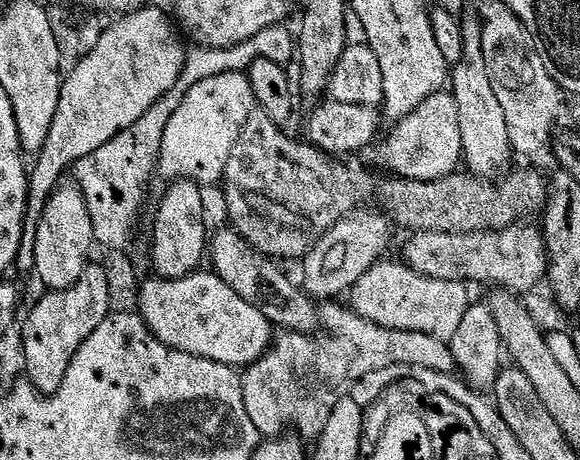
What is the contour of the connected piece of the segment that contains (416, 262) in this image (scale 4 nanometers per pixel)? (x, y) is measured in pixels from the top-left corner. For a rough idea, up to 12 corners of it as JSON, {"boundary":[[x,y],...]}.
{"boundary":[[525,225],[410,234],[415,273],[509,293],[546,278]]}

